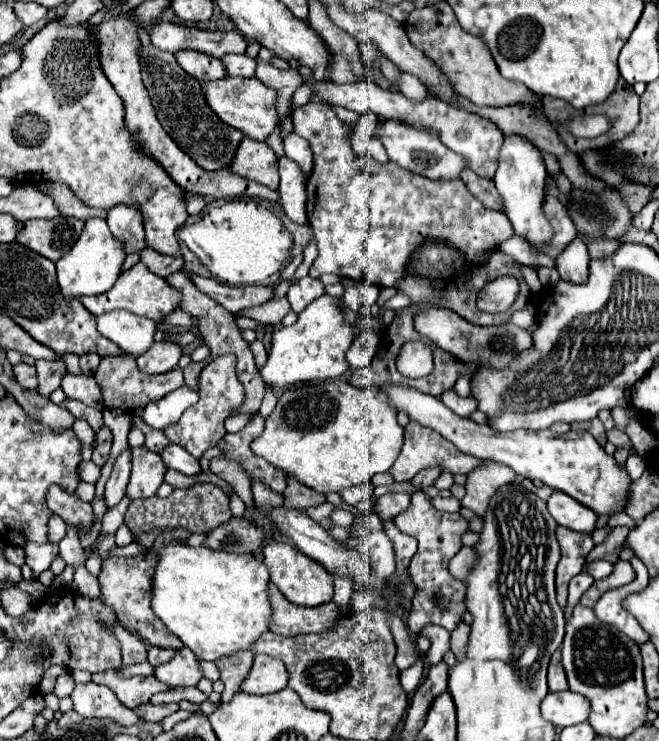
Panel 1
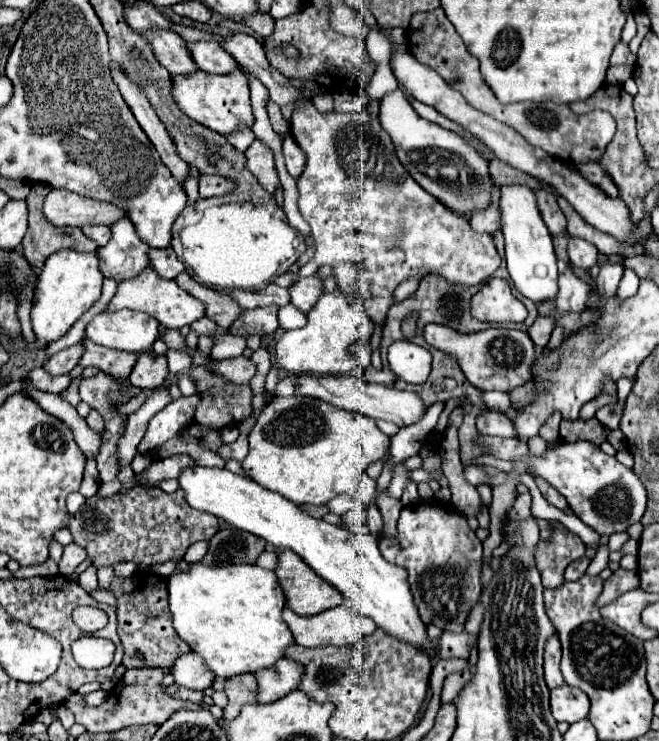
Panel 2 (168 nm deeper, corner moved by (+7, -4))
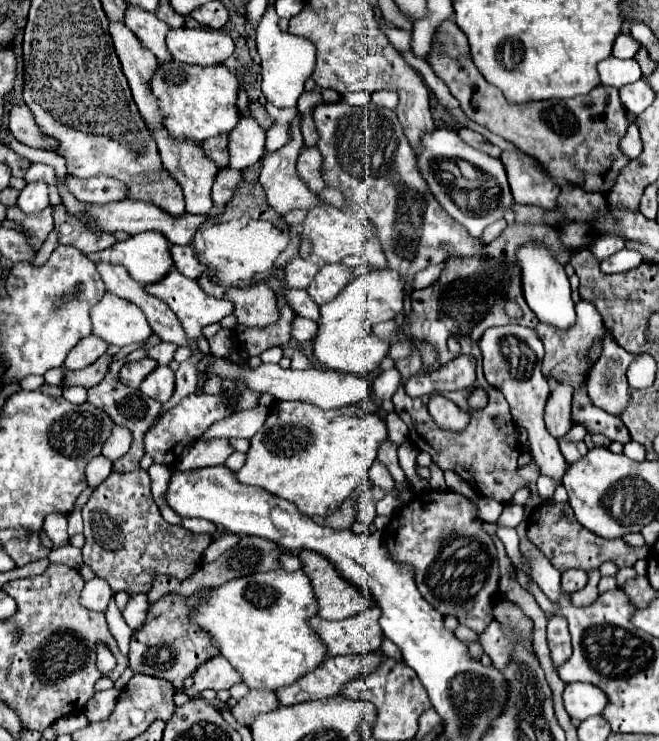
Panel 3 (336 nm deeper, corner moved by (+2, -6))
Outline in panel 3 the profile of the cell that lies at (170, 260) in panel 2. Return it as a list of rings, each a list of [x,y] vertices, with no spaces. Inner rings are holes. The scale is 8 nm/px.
[[[172,246],[170,252],[174,258],[174,266],[188,278],[198,278],[206,272],[206,266],[196,258],[196,250],[192,246]]]

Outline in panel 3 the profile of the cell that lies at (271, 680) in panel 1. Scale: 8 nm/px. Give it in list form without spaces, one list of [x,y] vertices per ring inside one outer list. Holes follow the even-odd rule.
[[[372,652],[366,656],[332,656],[326,658],[326,662],[322,666],[318,666],[318,670],[306,674],[306,678],[300,678],[298,682],[284,686],[282,690],[276,690],[280,704],[290,706],[290,704],[300,704],[300,702],[308,702],[308,700],[320,700],[320,698],[330,698],[340,694],[342,686],[348,684],[352,678],[356,676],[366,676],[370,672],[374,672],[382,662],[382,654],[380,652]]]

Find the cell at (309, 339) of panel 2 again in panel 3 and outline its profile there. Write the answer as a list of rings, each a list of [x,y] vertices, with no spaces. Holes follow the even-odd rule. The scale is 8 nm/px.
[[[370,270],[354,278],[332,302],[326,302],[322,308],[322,322],[314,338],[314,354],[322,366],[330,370],[348,372],[348,374],[372,374],[390,350],[388,338],[376,336],[374,326],[380,322],[394,320],[404,306],[404,278],[392,270]]]

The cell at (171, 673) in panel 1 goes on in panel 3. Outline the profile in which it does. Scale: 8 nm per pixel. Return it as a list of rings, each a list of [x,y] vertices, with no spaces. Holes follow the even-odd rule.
[[[216,656],[210,662],[204,662],[194,672],[194,686],[188,688],[186,694],[194,698],[206,688],[228,690],[228,688],[232,688],[238,682],[242,682],[242,676],[236,672],[236,668],[224,656]]]

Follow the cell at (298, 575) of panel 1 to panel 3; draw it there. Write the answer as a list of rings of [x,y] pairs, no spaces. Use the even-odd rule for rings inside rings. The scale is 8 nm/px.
[[[302,550],[300,560],[304,562],[306,576],[312,580],[320,606],[318,616],[326,620],[342,620],[374,606],[374,598],[368,592],[358,590],[358,586],[346,582],[322,554]]]

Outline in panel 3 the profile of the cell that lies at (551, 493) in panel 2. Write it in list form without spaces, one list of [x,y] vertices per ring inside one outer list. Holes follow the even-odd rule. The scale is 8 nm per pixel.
[[[520,324],[496,326],[484,332],[480,350],[484,356],[484,376],[490,384],[494,384],[498,390],[504,392],[504,398],[510,404],[514,422],[526,428],[534,462],[540,466],[542,474],[560,480],[568,464],[560,452],[558,440],[550,436],[544,426],[544,404],[550,396],[550,388],[548,388],[546,378],[540,372],[542,358],[544,358],[544,346],[542,346],[540,336],[536,334],[534,328],[526,328]]]

